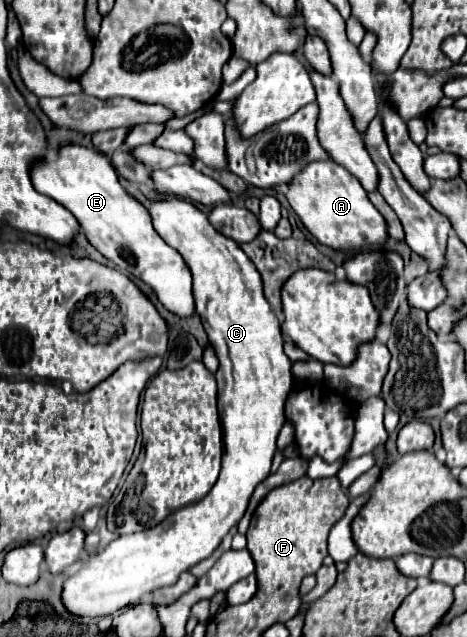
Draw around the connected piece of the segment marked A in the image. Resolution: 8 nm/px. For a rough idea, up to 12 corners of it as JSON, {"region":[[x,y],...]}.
{"region":[[334,160],[312,162],[286,198],[336,252],[384,246],[388,222]]}

